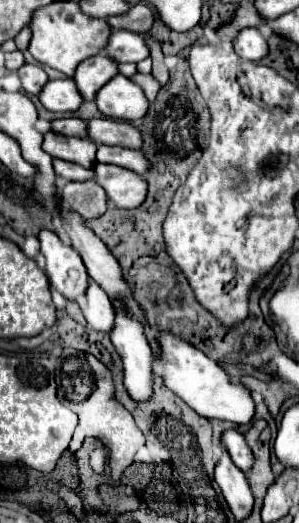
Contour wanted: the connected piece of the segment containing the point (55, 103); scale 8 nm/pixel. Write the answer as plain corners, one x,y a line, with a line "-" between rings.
57,79
57,81
49,81
41,95
39,95
41,103
49,109
49,111
77,111
83,103
83,97
75,85
73,79

